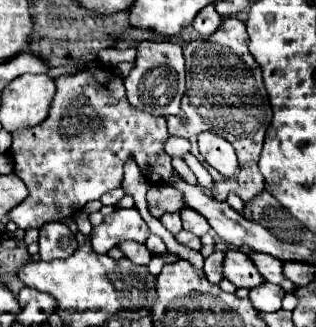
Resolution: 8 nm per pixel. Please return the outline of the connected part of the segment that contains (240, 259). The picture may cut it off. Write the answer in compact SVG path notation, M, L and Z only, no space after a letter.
M232 249L226 253L226 259L224 259L224 277L230 279L236 287L246 287L246 289L254 289L260 283L264 283L264 277L256 271L256 265L252 263L252 259Z

